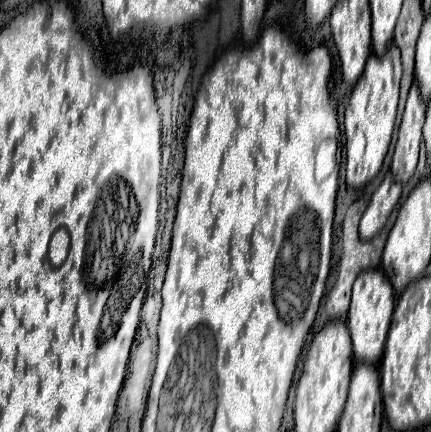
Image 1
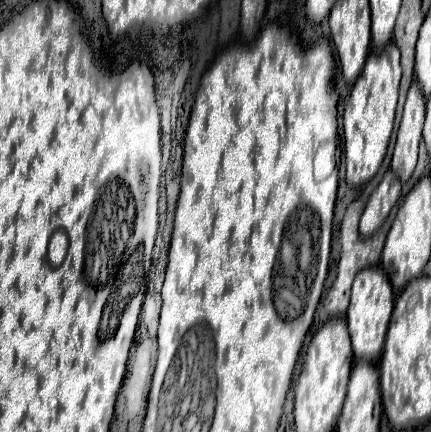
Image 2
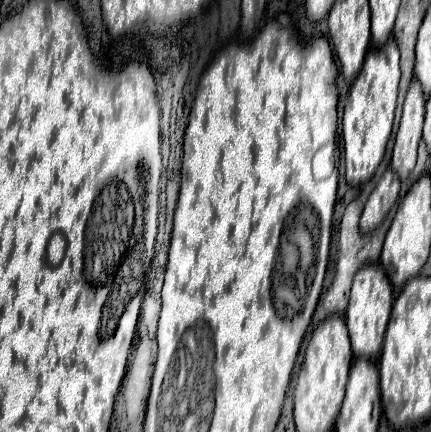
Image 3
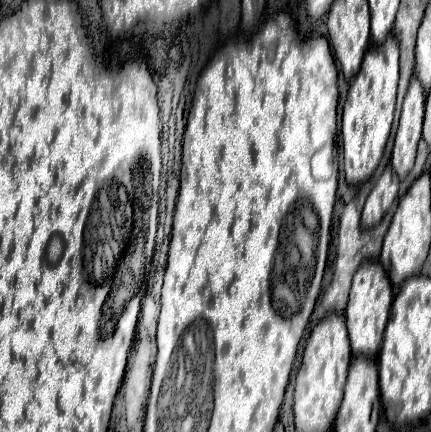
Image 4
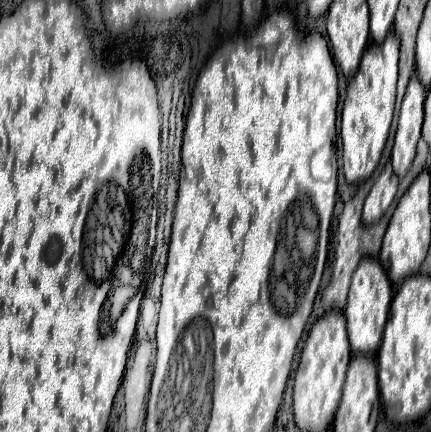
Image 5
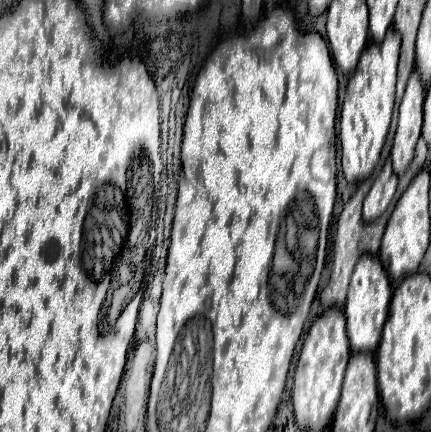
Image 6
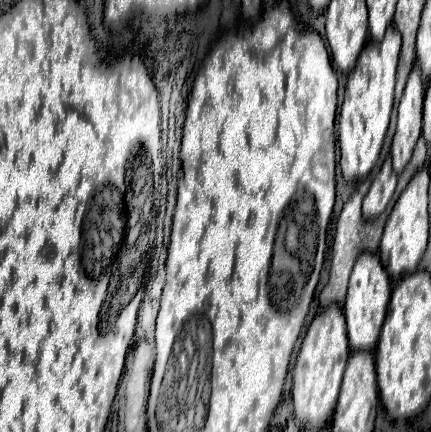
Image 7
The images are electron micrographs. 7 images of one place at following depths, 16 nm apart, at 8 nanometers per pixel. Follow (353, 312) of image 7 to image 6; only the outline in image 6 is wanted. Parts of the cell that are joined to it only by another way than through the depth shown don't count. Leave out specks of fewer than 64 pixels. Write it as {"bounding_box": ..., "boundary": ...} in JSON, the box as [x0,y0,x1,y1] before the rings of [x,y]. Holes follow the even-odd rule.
{"bounding_box":[344,254,392,352],"boundary":[[[362,254],[354,266],[348,298],[344,306],[344,316],[348,322],[348,338],[352,352],[374,352],[380,342],[380,328],[384,326],[388,314],[388,300],[392,296],[392,284],[388,274],[384,272],[378,256]]]}

